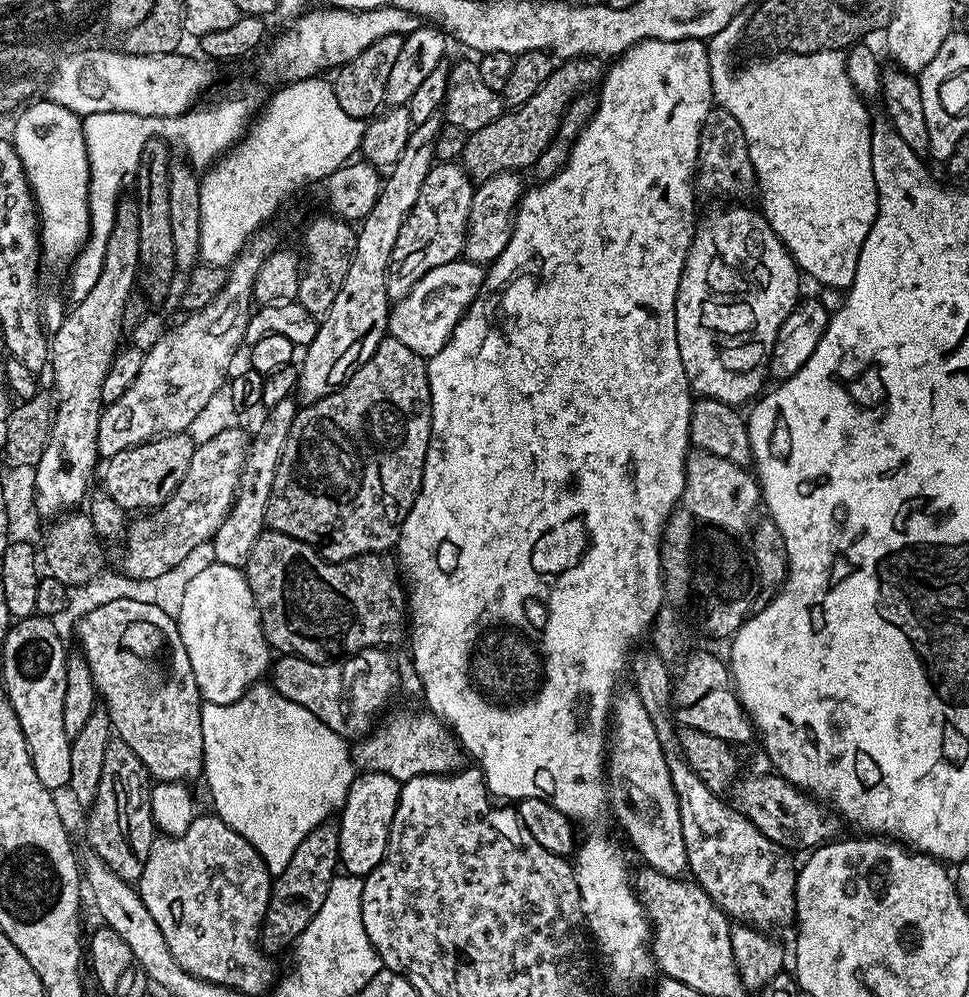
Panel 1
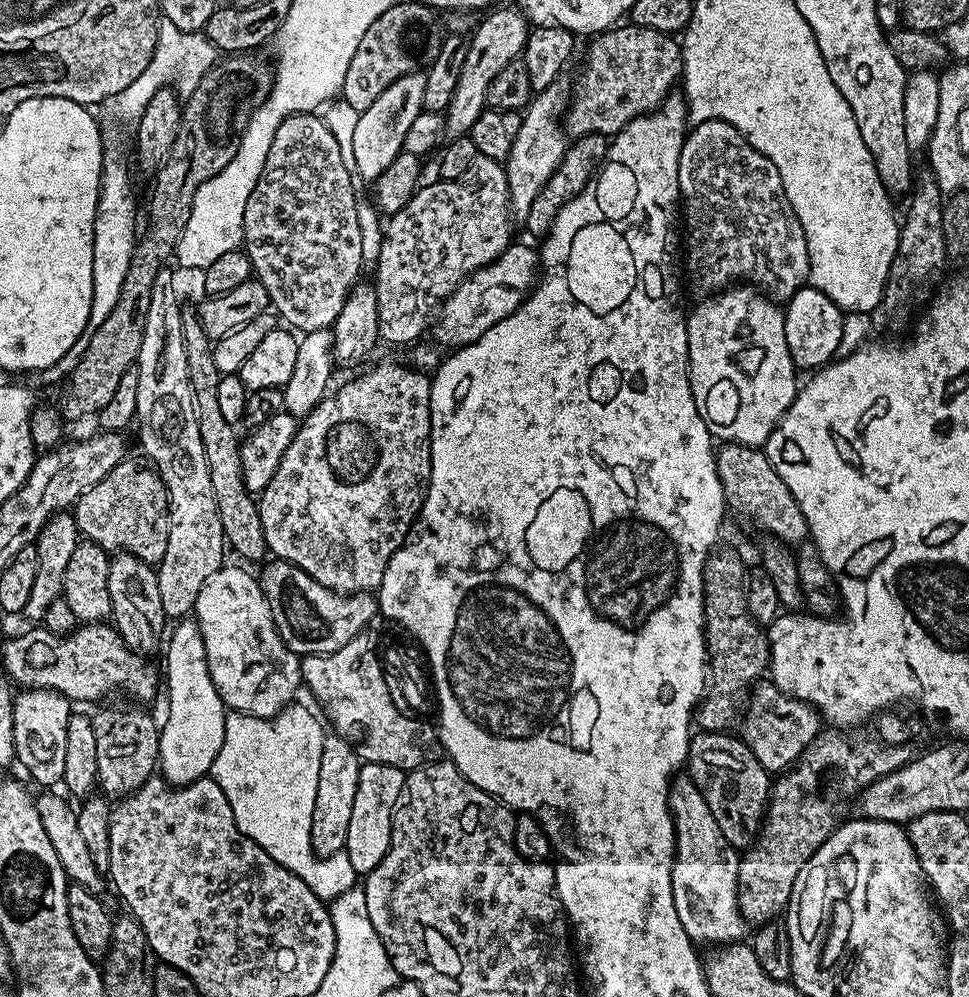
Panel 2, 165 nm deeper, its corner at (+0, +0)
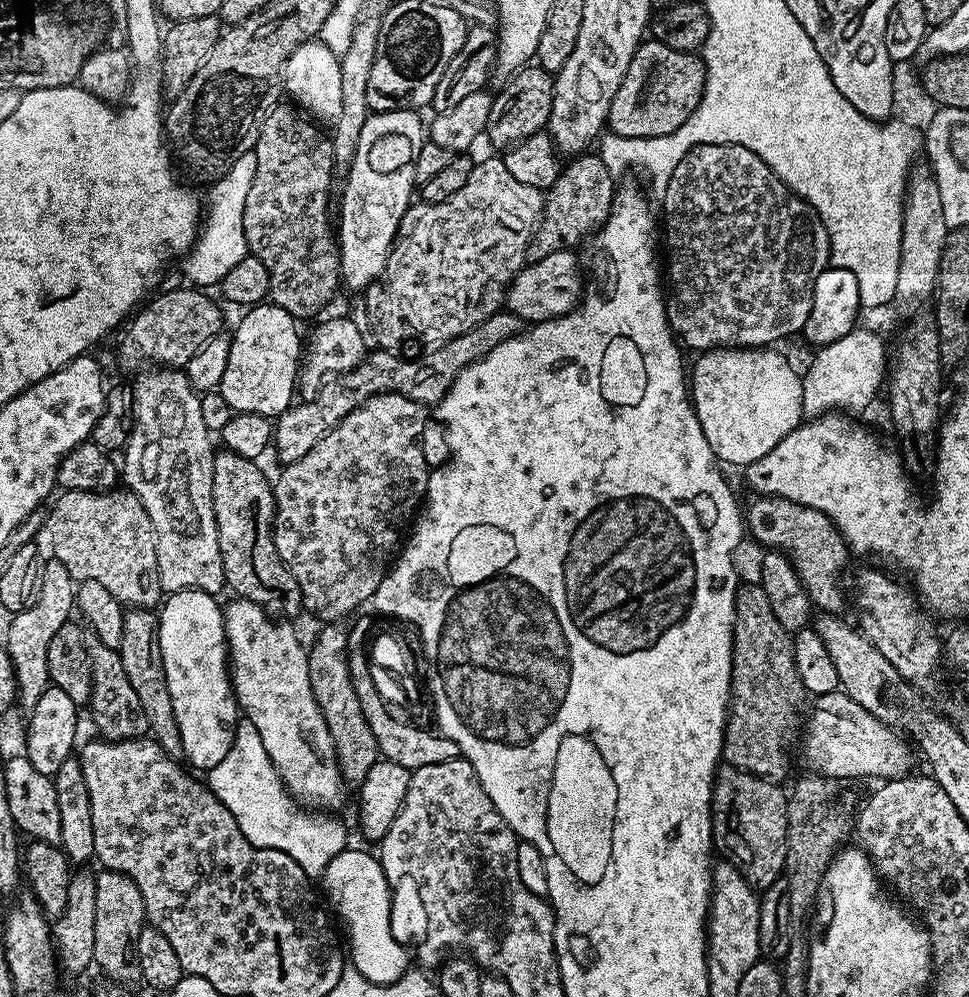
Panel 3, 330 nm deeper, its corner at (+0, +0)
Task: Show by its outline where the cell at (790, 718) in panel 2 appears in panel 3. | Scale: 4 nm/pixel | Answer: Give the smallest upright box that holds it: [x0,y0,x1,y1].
[800,690,914,780]

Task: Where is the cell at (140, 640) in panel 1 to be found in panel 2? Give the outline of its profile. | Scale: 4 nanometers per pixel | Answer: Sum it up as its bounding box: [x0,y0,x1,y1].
[3,623,162,701]

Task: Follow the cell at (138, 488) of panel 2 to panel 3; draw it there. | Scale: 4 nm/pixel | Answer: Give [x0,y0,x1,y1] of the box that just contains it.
[46,490,162,609]

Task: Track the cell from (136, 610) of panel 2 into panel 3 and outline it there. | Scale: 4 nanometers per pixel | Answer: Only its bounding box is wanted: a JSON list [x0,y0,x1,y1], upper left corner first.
[118,610,184,758]

